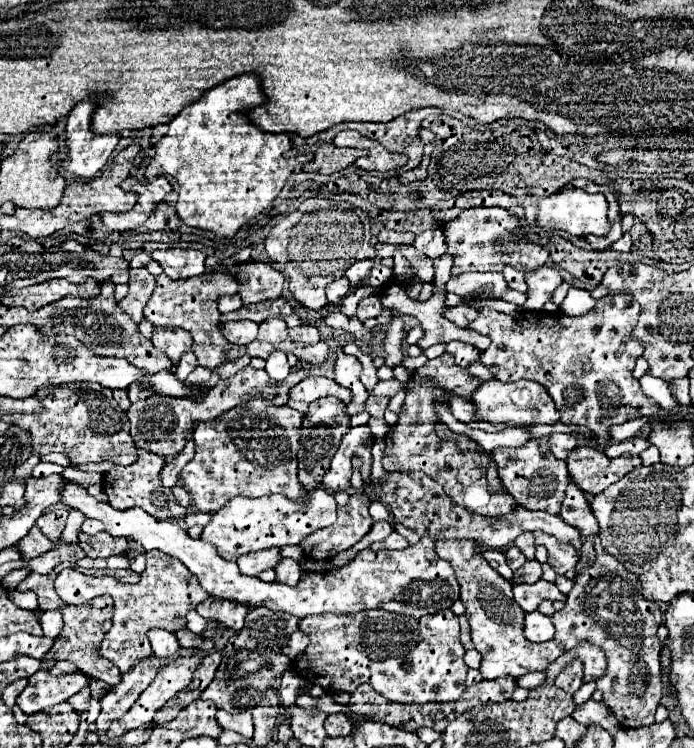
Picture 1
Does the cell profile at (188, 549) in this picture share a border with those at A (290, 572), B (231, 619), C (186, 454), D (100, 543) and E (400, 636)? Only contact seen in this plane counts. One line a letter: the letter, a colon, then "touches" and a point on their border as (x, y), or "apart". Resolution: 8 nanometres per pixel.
A: touches (287, 583)
B: touches (230, 600)
C: apart
D: touches (116, 536)
E: touches (378, 609)

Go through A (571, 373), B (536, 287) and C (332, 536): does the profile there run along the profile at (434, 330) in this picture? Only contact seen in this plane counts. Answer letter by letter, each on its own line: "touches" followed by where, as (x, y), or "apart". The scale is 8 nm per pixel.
A: touches (484, 335)
B: apart
C: apart

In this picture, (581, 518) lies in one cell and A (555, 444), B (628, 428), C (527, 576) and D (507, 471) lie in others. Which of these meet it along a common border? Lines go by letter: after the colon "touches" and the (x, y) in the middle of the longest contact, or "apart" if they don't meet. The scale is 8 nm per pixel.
A: apart
B: apart
C: apart
D: touches (564, 495)

